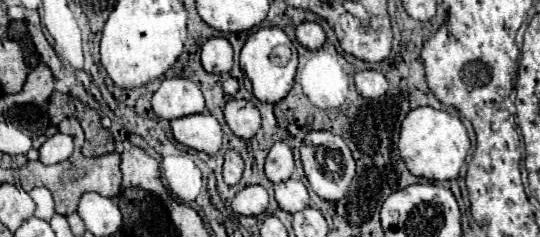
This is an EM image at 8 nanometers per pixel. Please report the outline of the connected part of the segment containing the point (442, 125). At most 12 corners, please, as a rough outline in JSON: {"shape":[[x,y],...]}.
{"shape":[[412,109],[398,149],[416,177],[456,179],[468,131],[446,111]]}

